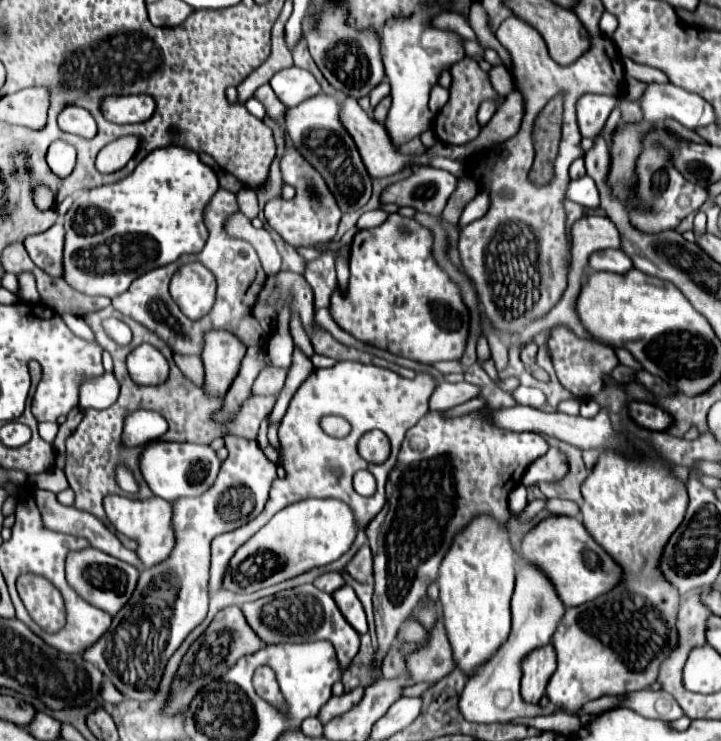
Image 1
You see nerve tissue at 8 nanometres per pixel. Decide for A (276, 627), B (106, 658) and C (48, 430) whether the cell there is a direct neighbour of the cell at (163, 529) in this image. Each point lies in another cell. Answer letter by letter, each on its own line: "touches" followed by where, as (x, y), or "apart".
A: apart
B: touches (175, 540)
C: apart

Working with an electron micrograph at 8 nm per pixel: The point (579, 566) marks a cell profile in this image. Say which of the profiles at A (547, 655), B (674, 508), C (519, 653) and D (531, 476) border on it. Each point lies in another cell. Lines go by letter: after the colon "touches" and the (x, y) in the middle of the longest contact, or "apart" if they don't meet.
A: apart
B: touches (609, 555)
C: touches (547, 577)
D: apart

